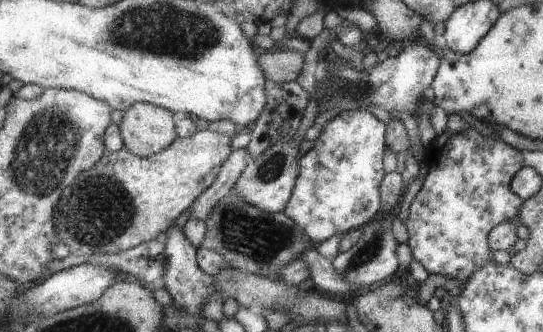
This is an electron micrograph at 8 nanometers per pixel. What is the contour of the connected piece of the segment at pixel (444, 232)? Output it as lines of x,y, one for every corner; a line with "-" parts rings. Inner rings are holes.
465,127
461,133
447,130
427,148
425,162
428,173
421,189
410,206
408,245
413,258
420,262
429,274
459,279
465,283
473,273
493,259
489,236
491,231
508,221
517,221
524,199
515,193
511,183
518,171
526,166
523,152
501,139
483,135
476,127

